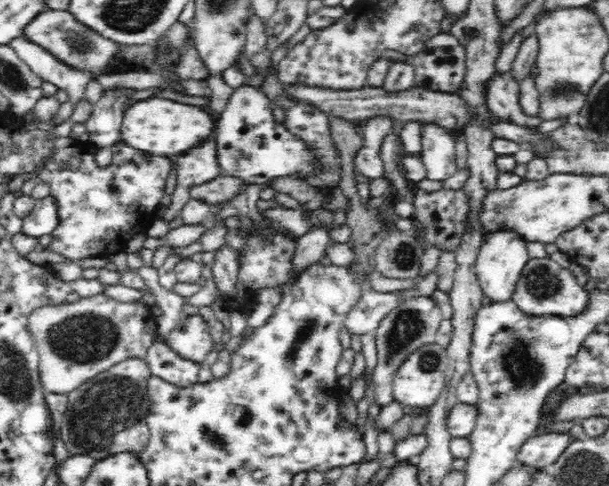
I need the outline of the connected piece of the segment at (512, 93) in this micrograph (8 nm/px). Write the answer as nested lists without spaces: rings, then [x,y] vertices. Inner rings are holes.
[[[496,68],[489,78],[484,82],[482,97],[491,114],[536,127],[544,121],[539,115],[529,116],[522,111],[519,104],[519,80],[513,68],[504,71]]]

